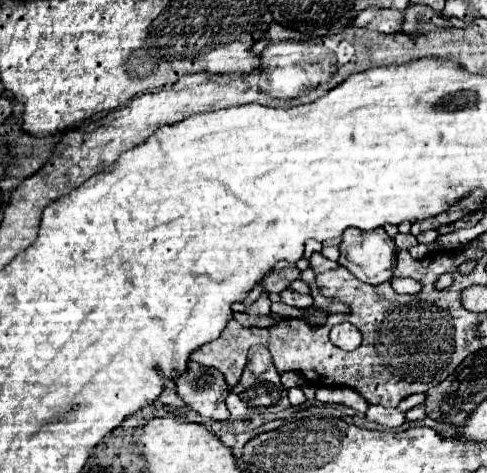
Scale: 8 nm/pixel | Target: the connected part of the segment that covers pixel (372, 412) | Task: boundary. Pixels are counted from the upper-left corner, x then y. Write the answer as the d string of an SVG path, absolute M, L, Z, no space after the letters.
M375 404L369 406L365 416L377 424L387 426L387 428L397 428L405 422L405 414L399 408L385 408L385 406L375 406Z

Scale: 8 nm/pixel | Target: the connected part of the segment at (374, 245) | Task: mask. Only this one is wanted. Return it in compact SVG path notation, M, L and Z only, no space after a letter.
M383 228L371 232L345 230L339 248L339 264L351 270L361 282L381 284L391 280L397 248Z

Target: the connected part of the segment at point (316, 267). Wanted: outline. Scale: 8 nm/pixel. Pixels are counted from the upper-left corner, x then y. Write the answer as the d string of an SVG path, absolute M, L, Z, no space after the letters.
M315 252L315 254L309 258L309 262L311 262L311 270L313 270L315 274L327 272L327 270L333 270L333 268L337 268L337 266L339 266L339 264L337 264L337 262L333 262L333 260L327 260L321 252Z

